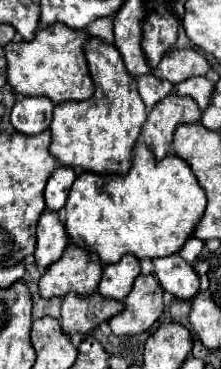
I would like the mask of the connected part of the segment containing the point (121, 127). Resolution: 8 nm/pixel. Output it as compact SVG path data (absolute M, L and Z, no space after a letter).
M90 36L86 42L86 60L90 76L94 80L94 94L82 102L60 102L54 106L52 120L52 144L50 154L60 162L46 184L48 210L62 210L68 198L68 190L76 180L74 168L90 170L96 174L126 174L132 160L132 148L140 136L140 128L146 122L146 108L136 90L136 78L126 72L124 60L114 44L102 38Z

